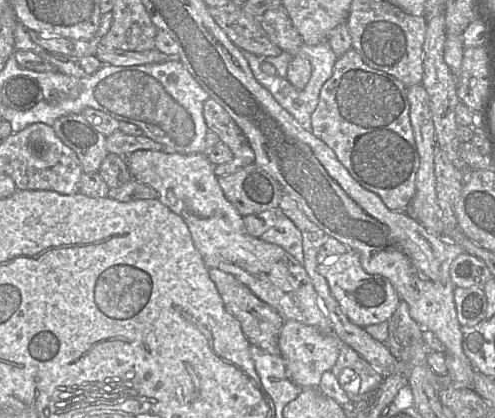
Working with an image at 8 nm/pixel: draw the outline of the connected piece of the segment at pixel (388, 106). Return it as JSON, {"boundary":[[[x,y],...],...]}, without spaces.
{"boundary":[[[354,48],[338,57],[333,75],[323,85],[311,117],[312,133],[334,151],[350,175],[364,188],[377,194],[388,209],[406,209],[416,192],[419,154],[410,121],[407,87],[396,77],[368,65]]]}

